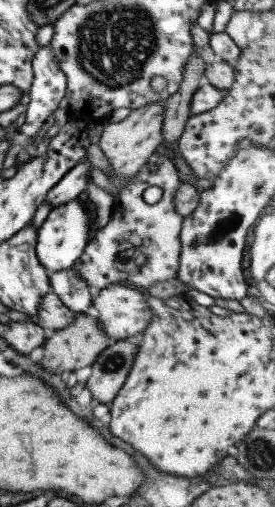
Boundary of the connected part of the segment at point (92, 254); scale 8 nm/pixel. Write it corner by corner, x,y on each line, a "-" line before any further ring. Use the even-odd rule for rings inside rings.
159,154
156,157
154,172
148,172
144,167
119,190
113,200
108,222
103,227
92,230
92,236
89,236
79,260
72,266
74,272
84,279
94,292
113,284
138,287
140,290
146,291
152,282
170,280
175,278
176,272
178,272
181,247
179,232
184,217
174,211
173,196
181,181
168,156
-
148,186
158,186
162,190
162,197
155,204
145,204
142,201
142,193
-
123,242
133,245
127,255
118,251
118,246
-
135,252
144,255
146,259
144,264
135,267
130,263
131,271
128,274
118,272
119,265
126,261
129,262
129,255

